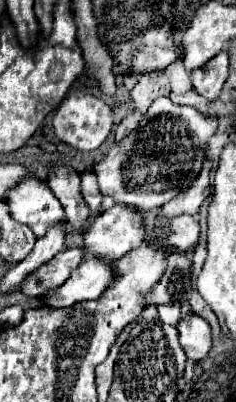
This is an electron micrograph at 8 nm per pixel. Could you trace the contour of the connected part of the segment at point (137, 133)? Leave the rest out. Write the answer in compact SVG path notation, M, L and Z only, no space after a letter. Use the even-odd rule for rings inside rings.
M168 98L152 102L146 114L142 114L138 128L132 130L120 142L112 142L104 156L94 164L98 176L98 188L104 196L112 196L114 202L140 206L142 210L158 210L170 202L182 186L188 186L202 168L208 140L216 132L216 120L204 118L190 106L178 106Z

